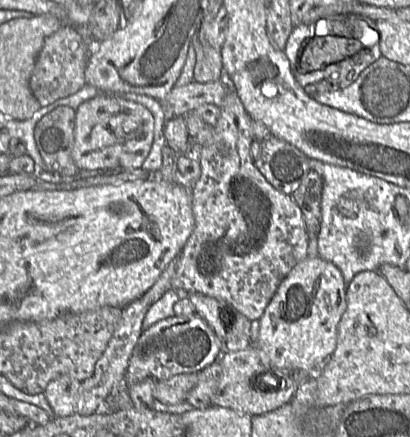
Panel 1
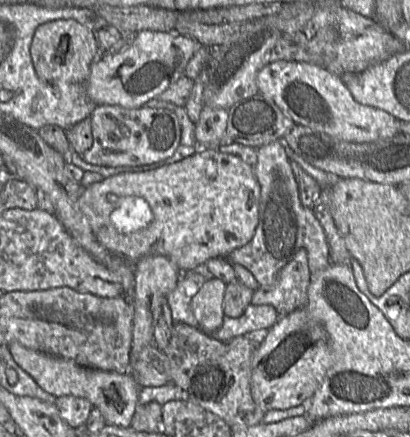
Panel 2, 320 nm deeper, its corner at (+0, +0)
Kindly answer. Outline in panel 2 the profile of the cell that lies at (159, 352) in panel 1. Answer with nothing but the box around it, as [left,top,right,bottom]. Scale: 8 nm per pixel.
[251,248,310,316]

